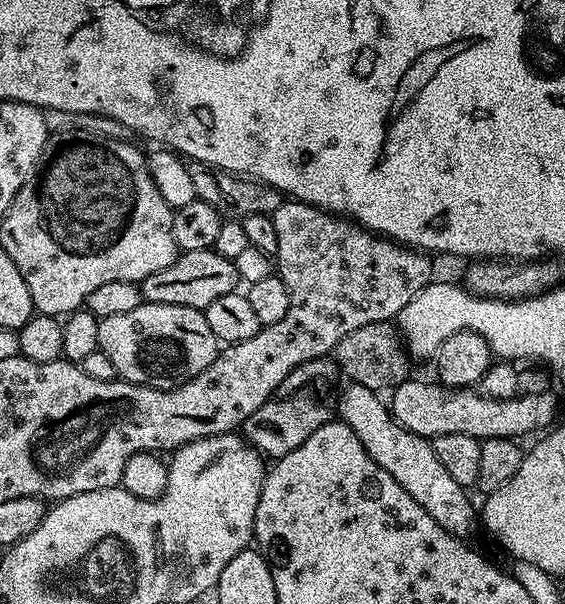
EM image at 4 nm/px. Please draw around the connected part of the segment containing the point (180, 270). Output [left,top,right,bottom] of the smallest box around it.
[140,248,239,310]

